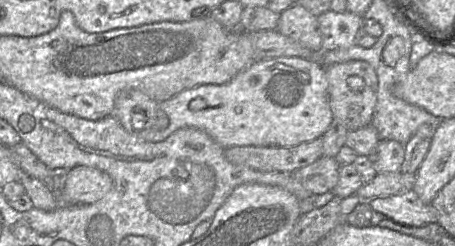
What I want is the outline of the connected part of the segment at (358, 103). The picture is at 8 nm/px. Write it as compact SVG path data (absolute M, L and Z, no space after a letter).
M346 61L327 67L326 78L333 119L340 121L348 132L369 125L377 103L378 79L374 68L366 61Z

